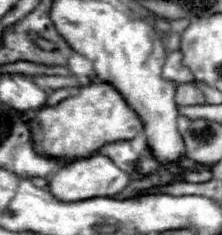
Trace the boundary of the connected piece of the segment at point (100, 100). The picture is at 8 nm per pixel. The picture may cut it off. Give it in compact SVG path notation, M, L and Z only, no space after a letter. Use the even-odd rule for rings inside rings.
M92 83L80 89L78 95L64 99L54 107L42 107L30 119L32 127L32 147L40 155L52 155L60 161L84 159L96 153L106 143L128 141L142 133L142 123L138 115L126 105L122 95L108 83Z

